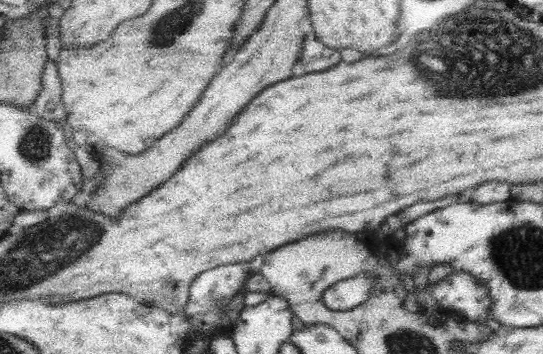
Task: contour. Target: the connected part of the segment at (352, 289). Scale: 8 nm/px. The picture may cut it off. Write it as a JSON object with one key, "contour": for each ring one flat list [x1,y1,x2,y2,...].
{"contour":[[359,274,358,276,330,285,324,293,325,305,329,309,347,311,355,309,365,303,374,290,376,281,371,274]]}

